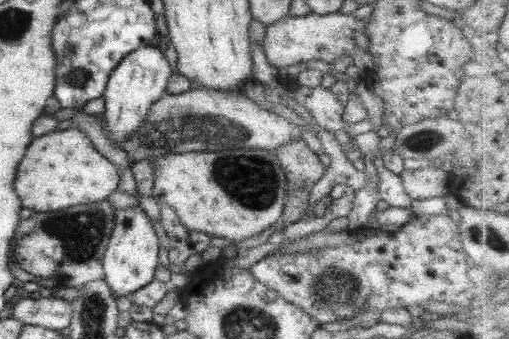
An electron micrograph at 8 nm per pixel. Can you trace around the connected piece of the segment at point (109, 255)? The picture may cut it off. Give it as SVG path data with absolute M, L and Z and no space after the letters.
M140 206L116 210L114 229L112 229L112 236L102 261L104 281L116 295L116 298L129 297L130 294L142 289L155 279L156 267L160 263L158 242L156 226Z

